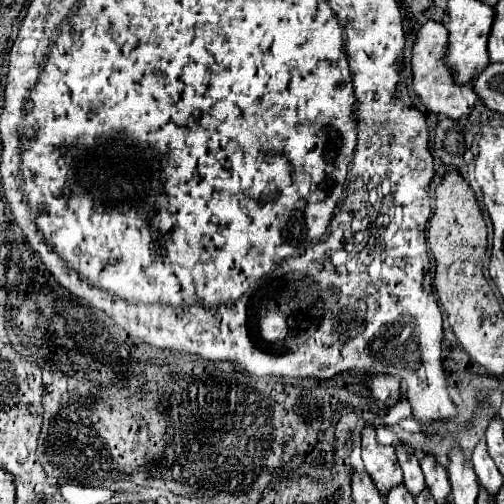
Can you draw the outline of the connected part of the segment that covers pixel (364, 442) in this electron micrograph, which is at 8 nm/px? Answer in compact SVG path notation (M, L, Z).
M365 425L361 431L361 455L363 455L365 469L371 475L381 495L389 491L393 485L399 485L403 481L395 447L381 445L377 441L377 429L373 425Z

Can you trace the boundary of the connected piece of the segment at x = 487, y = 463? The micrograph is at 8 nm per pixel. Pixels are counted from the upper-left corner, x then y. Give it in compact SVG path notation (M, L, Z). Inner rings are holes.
M481 439L481 441L475 445L473 455L471 455L471 461L473 461L475 473L477 473L477 477L479 477L479 483L481 483L491 495L495 495L497 489L503 485L503 477L501 477L497 465L493 463L493 459L491 459L489 453L487 453L485 439Z

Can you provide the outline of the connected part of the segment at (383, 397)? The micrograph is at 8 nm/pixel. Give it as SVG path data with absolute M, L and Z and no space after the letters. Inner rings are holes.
M385 375L369 379L369 389L371 389L371 395L377 401L385 403L387 407L395 405L399 401L399 395L401 395L401 383L399 383L399 379L385 377Z

